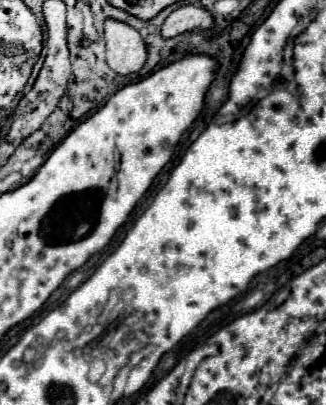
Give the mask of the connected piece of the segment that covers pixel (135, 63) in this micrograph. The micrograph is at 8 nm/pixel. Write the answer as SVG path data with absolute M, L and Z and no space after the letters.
M106 20L104 24L104 40L106 40L106 62L108 66L120 74L132 74L138 72L146 64L146 44L138 30L132 26L118 22L118 20Z

